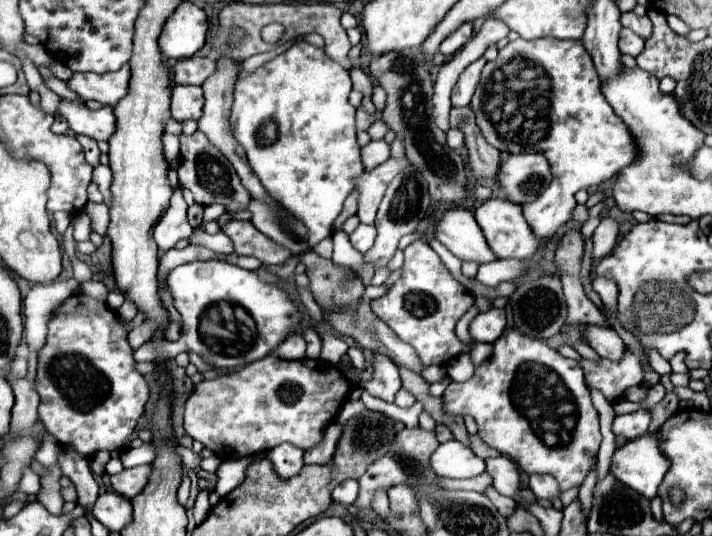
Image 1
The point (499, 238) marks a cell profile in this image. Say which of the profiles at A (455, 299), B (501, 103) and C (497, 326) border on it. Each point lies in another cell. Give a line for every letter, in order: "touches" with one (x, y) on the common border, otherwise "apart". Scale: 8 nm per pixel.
A: apart
B: touches (530, 226)
C: apart

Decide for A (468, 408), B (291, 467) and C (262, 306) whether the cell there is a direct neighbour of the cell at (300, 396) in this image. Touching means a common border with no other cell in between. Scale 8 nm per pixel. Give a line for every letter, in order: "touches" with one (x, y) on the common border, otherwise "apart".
A: apart
B: touches (286, 442)
C: touches (256, 360)

